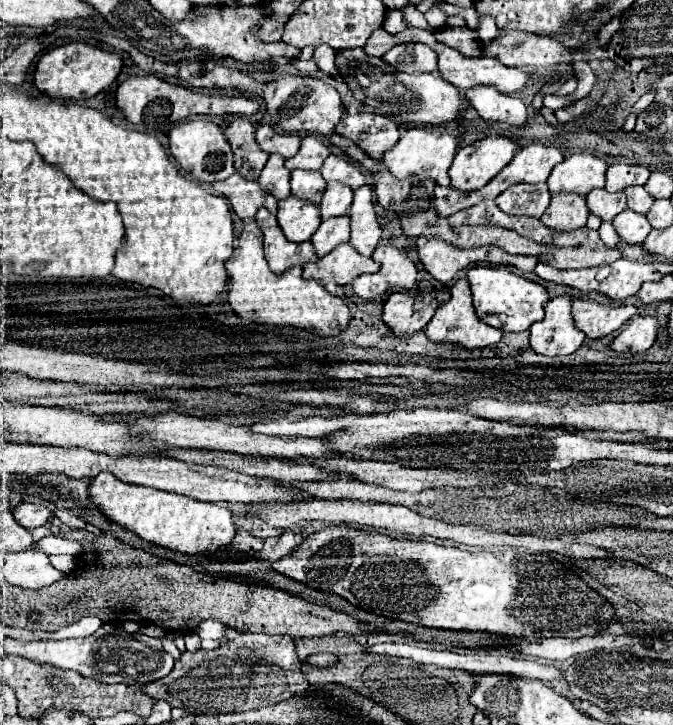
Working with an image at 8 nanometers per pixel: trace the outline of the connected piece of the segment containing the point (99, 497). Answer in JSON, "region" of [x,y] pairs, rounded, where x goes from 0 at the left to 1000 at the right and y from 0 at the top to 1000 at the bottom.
{"region":[[[149,651],[137,659],[134,684],[140,695],[149,698],[158,706],[158,712],[163,712],[163,717],[187,726],[190,731],[226,750],[273,764],[321,761],[327,753],[339,753],[351,739],[345,706],[333,692],[300,692],[247,676],[187,668],[163,657],[163,651]]]}

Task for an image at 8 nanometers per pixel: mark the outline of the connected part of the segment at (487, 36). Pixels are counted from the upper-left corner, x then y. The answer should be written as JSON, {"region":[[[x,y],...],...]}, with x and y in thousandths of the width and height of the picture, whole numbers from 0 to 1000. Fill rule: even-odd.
{"region":[[[710,19],[710,41],[707,44],[710,44],[713,55],[719,61],[725,61],[737,50],[737,44],[740,44],[734,22],[728,22],[728,19]]]}

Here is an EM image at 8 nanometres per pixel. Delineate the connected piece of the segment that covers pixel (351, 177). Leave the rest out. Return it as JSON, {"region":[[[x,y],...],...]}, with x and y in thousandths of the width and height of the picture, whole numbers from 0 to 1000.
{"region":[[[490,212],[481,221],[481,229],[475,232],[475,237],[484,251],[493,251],[493,248],[511,251],[523,262],[544,254],[544,243],[538,240],[538,234],[529,232],[511,212]]]}

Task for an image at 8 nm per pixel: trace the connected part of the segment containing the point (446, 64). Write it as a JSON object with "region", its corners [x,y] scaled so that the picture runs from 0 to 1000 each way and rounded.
{"region":[[[648,58],[642,66],[651,74],[651,102],[684,124],[698,121],[704,116],[734,116],[737,121],[746,121],[746,127],[761,130],[773,127],[788,110],[779,97],[749,91],[734,80],[695,80],[657,58]]]}

